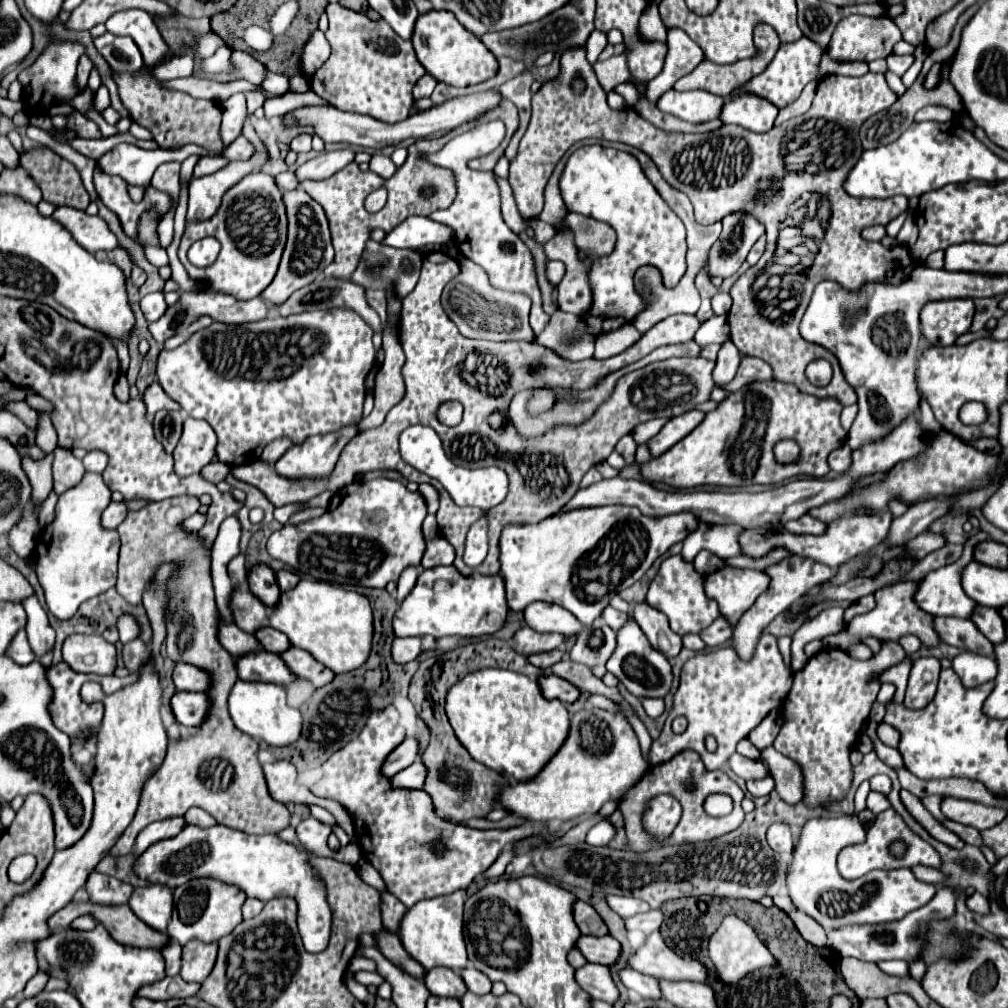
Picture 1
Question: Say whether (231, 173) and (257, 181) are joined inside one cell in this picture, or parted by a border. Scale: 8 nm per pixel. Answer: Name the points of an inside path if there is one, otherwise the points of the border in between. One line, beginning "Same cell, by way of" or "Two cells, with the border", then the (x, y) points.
Two cells, with the border (187, 223), (210, 220), (214, 214), (218, 213), (223, 197), (228, 193), (228, 190), (231, 190), (232, 186), (238, 184), (244, 176), (257, 172)

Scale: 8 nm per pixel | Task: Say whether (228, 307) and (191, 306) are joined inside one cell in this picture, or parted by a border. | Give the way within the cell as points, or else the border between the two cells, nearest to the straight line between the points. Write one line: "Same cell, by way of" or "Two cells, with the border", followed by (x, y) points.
Same cell, by way of (210, 308)

